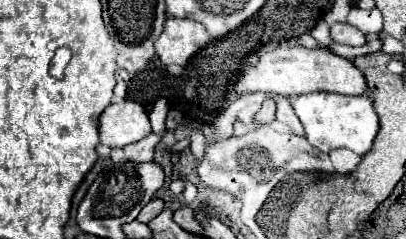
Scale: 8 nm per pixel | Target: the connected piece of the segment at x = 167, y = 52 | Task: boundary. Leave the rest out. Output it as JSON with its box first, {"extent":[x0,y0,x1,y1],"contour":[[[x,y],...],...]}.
{"extent":[154,17,210,65],"contour":[[[168,17],[154,47],[162,65],[186,65],[186,61],[210,43],[210,35],[194,19]]]}

